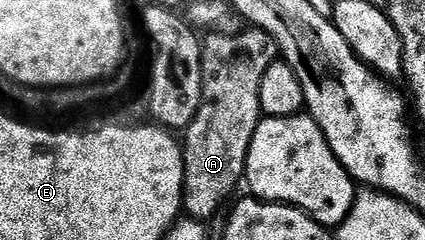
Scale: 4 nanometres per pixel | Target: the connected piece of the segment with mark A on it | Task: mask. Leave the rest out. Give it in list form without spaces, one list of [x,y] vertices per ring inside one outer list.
[[[244,26],[244,31],[235,31],[232,35],[226,35],[228,32],[223,29],[216,30],[208,39],[202,40],[203,60],[201,61],[201,73],[203,74],[203,100],[197,109],[197,117],[193,117],[193,121],[187,127],[186,131],[181,135],[181,146],[183,149],[183,211],[192,219],[200,221],[211,221],[211,218],[219,211],[219,206],[230,197],[235,191],[238,183],[242,184],[245,179],[247,169],[247,154],[249,153],[249,145],[253,141],[253,133],[257,129],[261,118],[259,110],[259,85],[261,77],[265,75],[265,69],[273,62],[273,55],[267,52],[267,46],[270,48],[273,41],[267,36],[266,30],[262,27]]]

